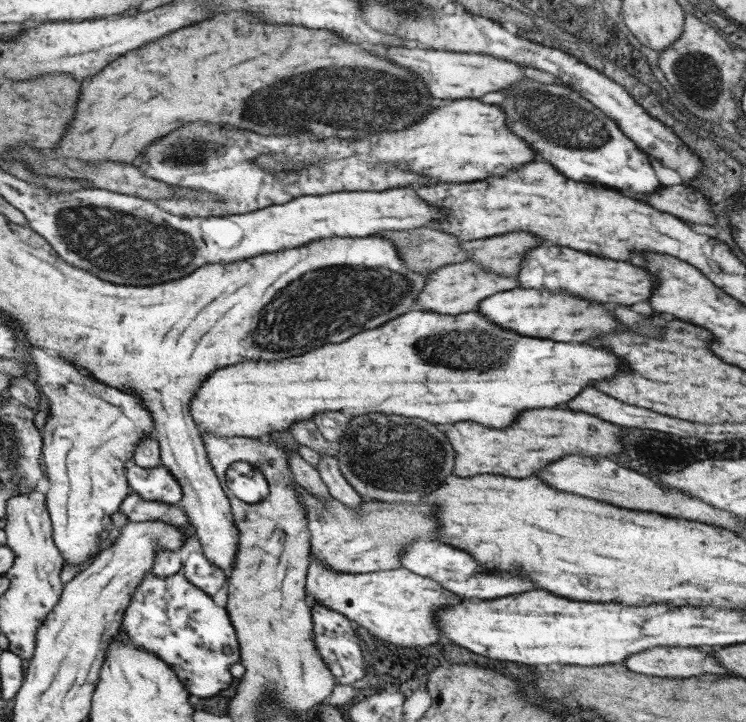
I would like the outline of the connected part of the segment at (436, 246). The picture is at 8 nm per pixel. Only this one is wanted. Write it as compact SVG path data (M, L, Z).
M434 226L428 227L418 227L415 229L408 230L385 230L380 232L382 238L386 240L392 240L398 248L398 254L400 258L404 260L404 264L408 266L408 270L412 272L418 272L418 274L427 274L432 273L433 271L438 270L440 267L461 263L468 260L470 254L466 250L462 250L462 240L440 230L440 228Z

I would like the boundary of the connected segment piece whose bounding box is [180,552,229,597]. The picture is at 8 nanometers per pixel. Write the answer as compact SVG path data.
M203 552L190 553L180 572L190 580L190 584L194 584L196 588L200 588L211 597L214 597L229 579L227 573L214 566Z

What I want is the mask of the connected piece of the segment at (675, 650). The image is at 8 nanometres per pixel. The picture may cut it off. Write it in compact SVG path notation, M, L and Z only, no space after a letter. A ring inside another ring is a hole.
M655 647L626 659L626 668L654 677L690 678L703 674L728 675L728 670L708 654L710 647Z

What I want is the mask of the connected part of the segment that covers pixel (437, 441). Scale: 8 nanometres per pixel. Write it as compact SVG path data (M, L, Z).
M364 414L364 416L352 417L351 420L344 438L340 438L335 444L338 469L366 501L416 504L424 495L432 493L444 478L454 473L456 450L446 438L442 425L418 418L400 418L400 416L386 416L386 414Z

